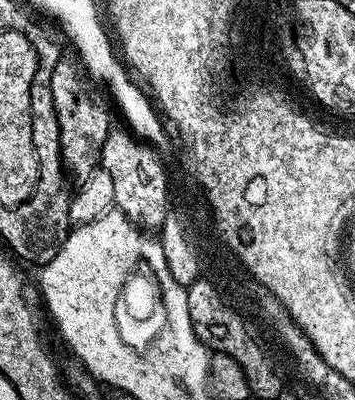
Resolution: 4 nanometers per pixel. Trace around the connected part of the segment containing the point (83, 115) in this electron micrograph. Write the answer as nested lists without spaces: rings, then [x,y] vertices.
[[[64,54],[52,70],[52,103],[56,106],[56,118],[60,122],[61,160],[65,171],[78,182],[100,168],[101,151],[112,129],[110,108],[103,89],[84,71],[77,55]]]

